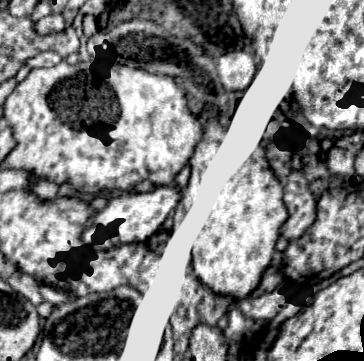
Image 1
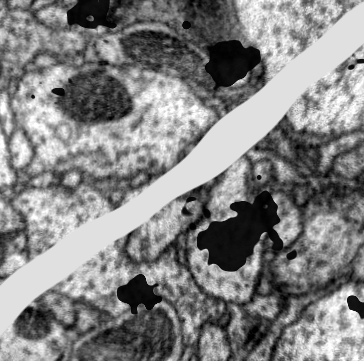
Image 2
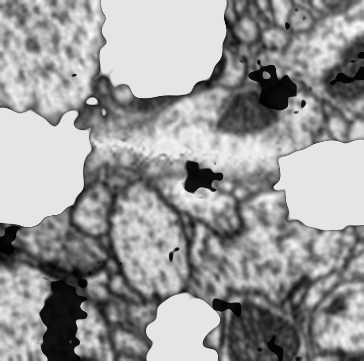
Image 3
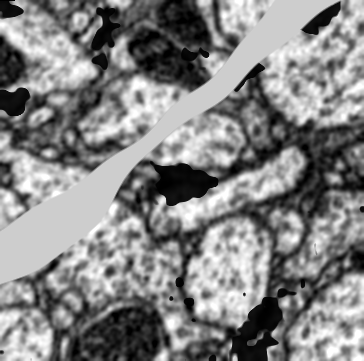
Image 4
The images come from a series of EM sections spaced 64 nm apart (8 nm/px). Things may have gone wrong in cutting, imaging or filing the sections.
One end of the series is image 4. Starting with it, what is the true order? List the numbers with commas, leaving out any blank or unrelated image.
4, 3, 2, 1

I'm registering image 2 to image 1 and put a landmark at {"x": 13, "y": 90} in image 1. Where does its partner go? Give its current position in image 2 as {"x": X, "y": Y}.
{"x": 12, "y": 92}

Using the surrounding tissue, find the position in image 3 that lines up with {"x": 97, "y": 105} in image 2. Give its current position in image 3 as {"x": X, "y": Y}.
{"x": 253, "y": 120}

